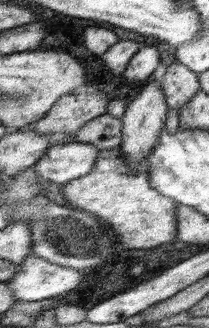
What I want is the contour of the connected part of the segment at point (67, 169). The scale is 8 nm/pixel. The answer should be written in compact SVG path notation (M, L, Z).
M89 143L53 144L34 166L35 173L63 186L88 175L97 162L99 150Z

